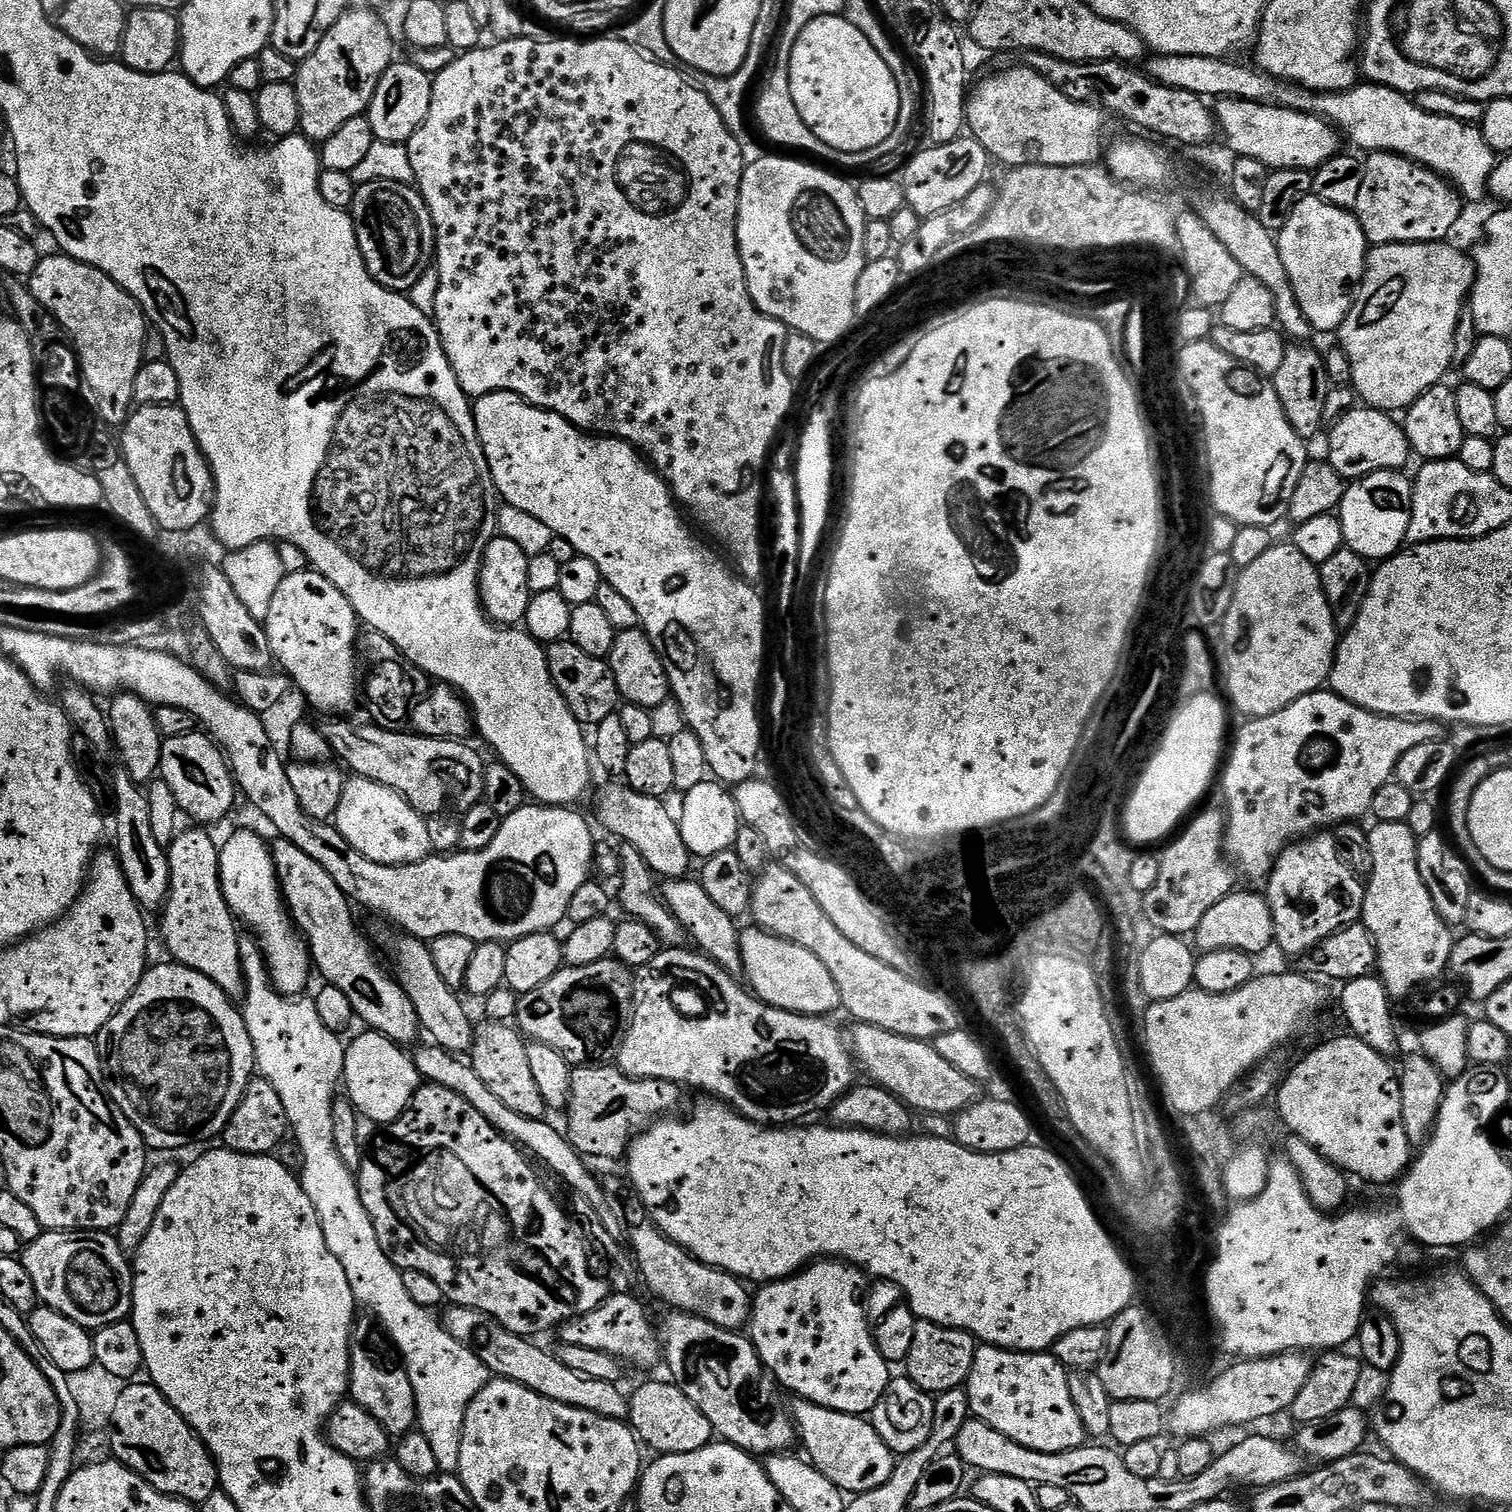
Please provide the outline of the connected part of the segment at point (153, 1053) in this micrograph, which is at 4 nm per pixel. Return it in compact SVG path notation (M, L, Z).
M177 962L169 963L153 963L145 971L144 977L140 979L138 986L134 990L134 994L130 994L130 998L126 998L124 1005L113 1014L110 1022L106 1022L106 1026L94 1040L102 1062L106 1091L109 1097L120 1107L122 1114L126 1114L126 1118L136 1127L145 1145L152 1150L155 1150L155 1148L184 1148L187 1144L194 1143L195 1140L212 1140L215 1136L217 1139L223 1133L226 1122L230 1122L238 1102L242 1102L242 1094L257 1071L256 1051L254 1050L254 1042L246 1030L244 1012L241 1009L236 1009L238 1007L232 999L218 985L212 982L206 974L199 973L198 970L190 969L186 965Z

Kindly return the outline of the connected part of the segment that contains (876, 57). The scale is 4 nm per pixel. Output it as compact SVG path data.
M843 14L814 18L814 22L798 34L790 54L790 95L794 98L794 106L798 106L798 114L802 114L802 122L806 122L826 146L843 152L861 152L882 146L882 142L894 134L900 113L898 82L894 82L894 74L890 74L890 66L886 66L882 54L870 46L870 38Z

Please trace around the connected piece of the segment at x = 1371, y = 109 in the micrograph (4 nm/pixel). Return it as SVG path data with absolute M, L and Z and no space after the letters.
M1153 55L1146 64L1146 71L1151 80L1157 80L1162 86L1170 86L1174 90L1190 90L1201 98L1231 98L1233 100L1249 100L1259 104L1276 104L1279 108L1289 108L1295 112L1305 112L1311 116L1320 116L1327 120L1333 128L1339 130L1356 149L1364 154L1373 152L1392 152L1423 164L1433 172L1445 177L1449 184L1460 193L1465 201L1485 199L1488 196L1488 183L1493 166L1497 162L1496 154L1486 145L1485 136L1477 125L1458 122L1457 119L1444 115L1427 114L1415 101L1405 93L1394 91L1381 84L1371 82L1357 83L1355 88L1347 88L1344 92L1311 92L1300 84L1290 84L1287 80L1277 80L1266 72L1255 67L1243 68L1240 64L1231 64L1231 59L1219 56L1161 56Z

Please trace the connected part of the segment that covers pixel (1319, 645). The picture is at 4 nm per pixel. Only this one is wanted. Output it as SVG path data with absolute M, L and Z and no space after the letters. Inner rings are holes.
M1291 542L1273 543L1262 558L1239 569L1234 598L1219 632L1218 672L1228 691L1227 699L1230 704L1232 699L1241 717L1269 716L1306 694L1321 691L1328 684L1328 675L1332 673L1336 657L1338 629L1332 617L1332 607L1326 602L1326 594L1322 590L1319 567L1302 558Z

